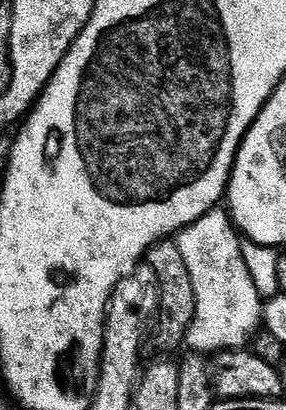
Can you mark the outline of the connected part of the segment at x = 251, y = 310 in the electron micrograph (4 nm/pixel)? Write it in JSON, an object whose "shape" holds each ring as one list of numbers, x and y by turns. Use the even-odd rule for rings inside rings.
{"shape":[[224,207,213,208,203,218,177,233,175,237,179,254,187,262,187,274,191,274,191,286,195,286,195,318,189,332,185,335,185,344,197,354,216,354,230,350,241,350,253,340,263,324,263,299,256,292,255,282,247,270,241,249,242,237,239,235,228,211]]}

